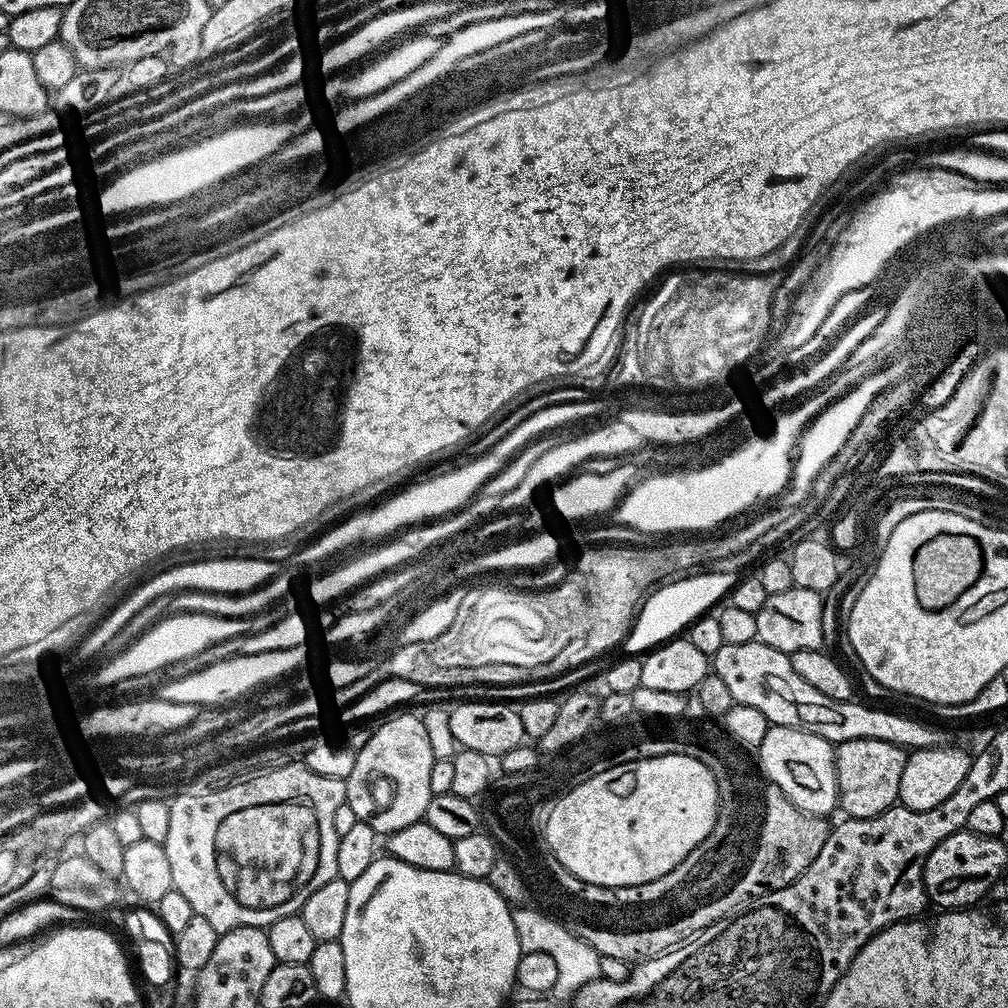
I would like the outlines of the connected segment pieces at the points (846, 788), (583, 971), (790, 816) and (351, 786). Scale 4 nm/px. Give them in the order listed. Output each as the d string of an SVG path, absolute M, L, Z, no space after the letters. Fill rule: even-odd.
M858 738L835 745L836 790L843 815L854 820L865 820L882 814L897 803L902 782L902 770L908 752L890 742L874 738Z
M520 906L513 911L515 933L518 934L519 948L522 954L546 953L554 958L558 967L558 982L552 991L553 999L558 1002L568 1001L579 992L582 985L599 979L601 975L601 956L578 936L570 934L565 927L549 915L547 911L532 908L533 906Z
M774 786L772 791L768 792L768 828L764 828L764 844L760 844L760 852L756 852L756 864L752 864L752 872L744 876L744 884L736 888L736 896L728 896L728 900L720 900L720 904L712 904L712 924L733 915L737 909L755 900L757 896L764 896L774 890L782 890L790 886L790 882L797 880L806 870L806 866L810 866L810 862L818 858L818 850L826 846L826 838L830 831L828 822L827 819L811 816L809 812L798 810L798 806L794 806L794 802L790 802L786 794L782 794L782 790Z
M404 710L385 720L388 721L374 728L369 740L360 746L354 770L350 770L346 781L350 810L354 810L359 823L370 826L377 834L391 834L425 819L433 797L430 770L434 757L423 719Z

